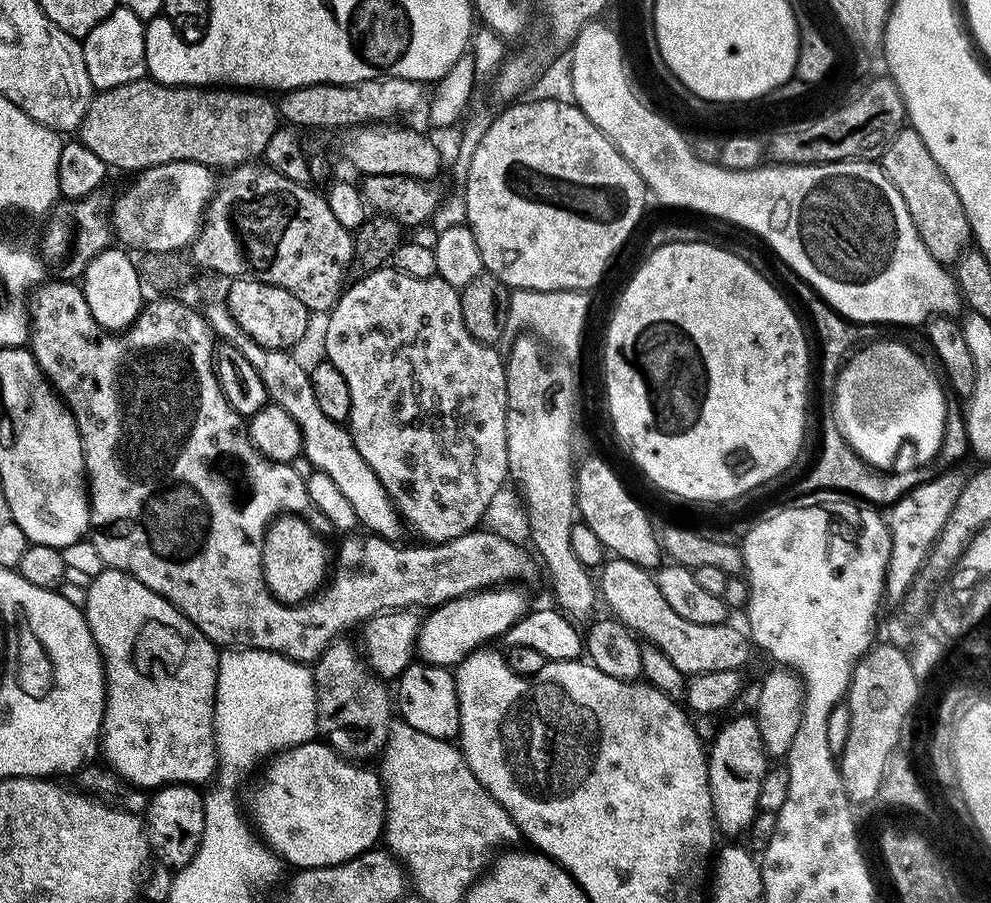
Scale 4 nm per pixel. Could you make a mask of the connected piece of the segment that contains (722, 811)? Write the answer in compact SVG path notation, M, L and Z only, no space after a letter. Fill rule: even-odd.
M751 715L728 724L716 736L708 756L708 785L712 795L712 815L721 833L747 833L760 808L760 791L770 771L770 757L764 750L762 734Z

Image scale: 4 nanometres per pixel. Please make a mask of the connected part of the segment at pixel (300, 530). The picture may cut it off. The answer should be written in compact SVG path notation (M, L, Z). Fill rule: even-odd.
M283 513L269 524L263 540L263 578L276 600L303 603L322 584L330 562L330 550L305 517Z

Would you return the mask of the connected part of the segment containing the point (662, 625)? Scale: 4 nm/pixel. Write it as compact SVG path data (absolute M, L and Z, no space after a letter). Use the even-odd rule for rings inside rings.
M612 558L599 569L598 592L608 603L607 610L647 643L653 644L678 670L684 672L685 677L698 676L702 672L717 672L718 670L743 669L748 660L750 640L743 631L740 632L725 622L720 625L699 625L688 622L677 613L662 598L662 593L656 585L655 575L649 569L639 568L634 562Z

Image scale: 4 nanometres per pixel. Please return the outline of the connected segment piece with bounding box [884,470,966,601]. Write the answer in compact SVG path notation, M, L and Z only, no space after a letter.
M948 470L945 476L925 479L917 488L911 488L902 499L887 509L886 519L888 533L892 539L890 546L890 562L888 578L884 582L884 595L890 601L903 601L907 597L915 579L924 567L932 545L940 539L942 526L946 526L946 518L950 518L950 510L954 510L958 494L962 490L966 476L960 470Z

